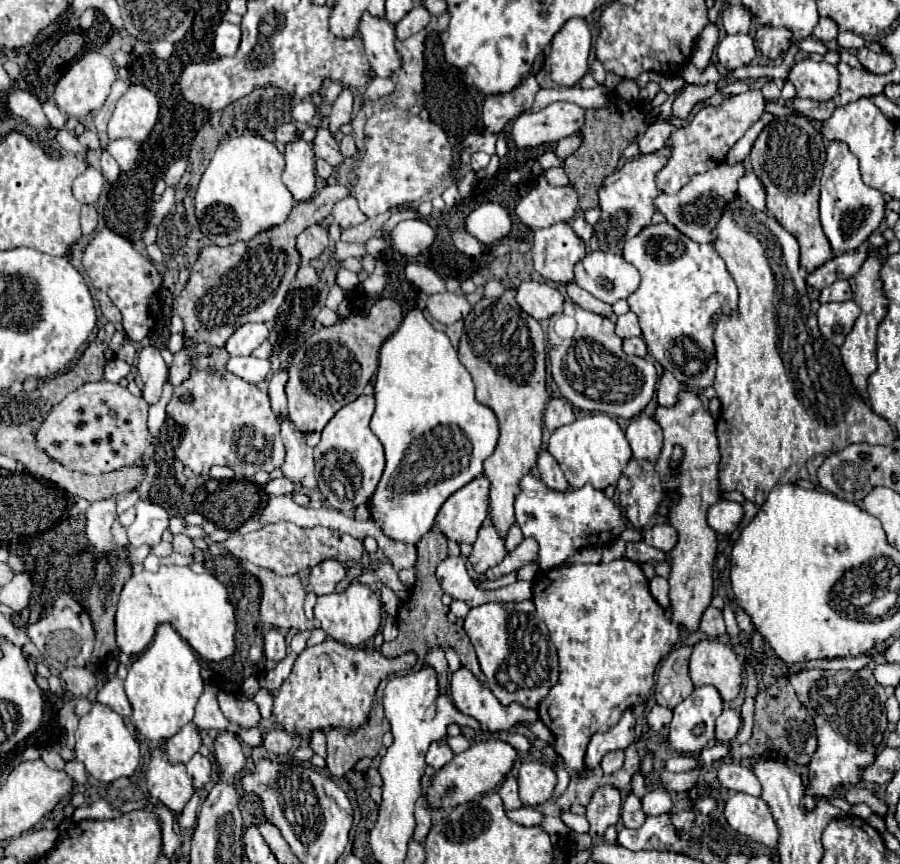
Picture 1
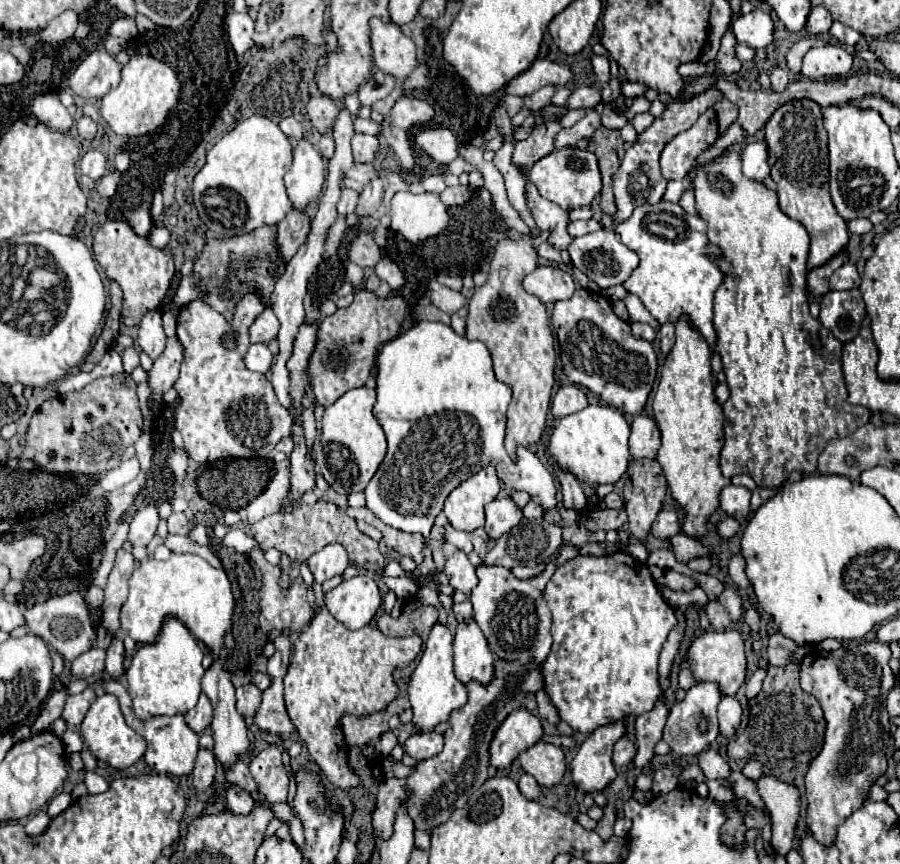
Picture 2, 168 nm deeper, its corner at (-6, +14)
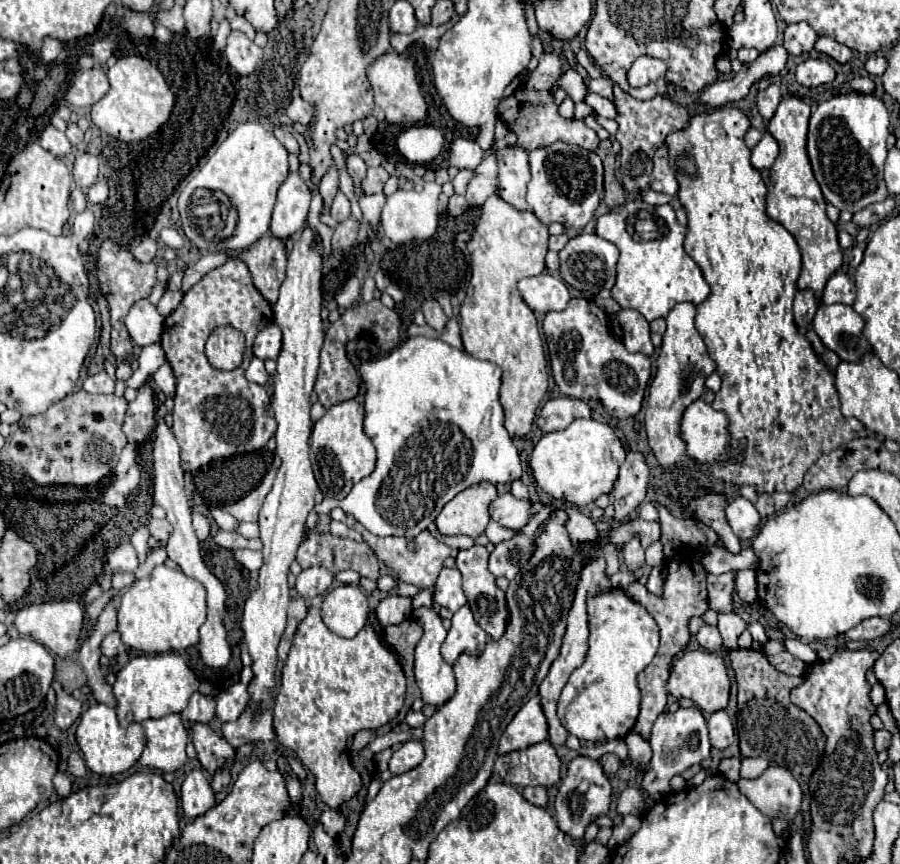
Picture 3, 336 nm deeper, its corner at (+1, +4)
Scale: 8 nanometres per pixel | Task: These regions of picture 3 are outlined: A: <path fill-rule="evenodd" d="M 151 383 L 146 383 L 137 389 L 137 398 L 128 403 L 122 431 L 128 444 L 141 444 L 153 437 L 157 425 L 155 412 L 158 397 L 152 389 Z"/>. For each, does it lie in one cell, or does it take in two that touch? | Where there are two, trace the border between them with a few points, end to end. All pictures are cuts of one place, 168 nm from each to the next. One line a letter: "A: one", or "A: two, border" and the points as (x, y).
A: one

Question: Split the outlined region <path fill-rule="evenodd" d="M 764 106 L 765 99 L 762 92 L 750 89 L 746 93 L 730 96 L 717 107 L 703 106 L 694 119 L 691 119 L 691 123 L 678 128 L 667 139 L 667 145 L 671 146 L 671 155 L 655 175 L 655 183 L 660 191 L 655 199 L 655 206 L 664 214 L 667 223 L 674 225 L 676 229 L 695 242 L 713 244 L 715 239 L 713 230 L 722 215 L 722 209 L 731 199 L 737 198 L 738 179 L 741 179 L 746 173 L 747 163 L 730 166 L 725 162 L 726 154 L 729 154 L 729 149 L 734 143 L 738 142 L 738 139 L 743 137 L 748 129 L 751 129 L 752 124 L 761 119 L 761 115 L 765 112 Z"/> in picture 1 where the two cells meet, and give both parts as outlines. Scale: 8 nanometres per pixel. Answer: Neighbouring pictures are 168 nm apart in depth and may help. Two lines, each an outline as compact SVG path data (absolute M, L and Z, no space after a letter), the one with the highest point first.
M750 89L746 93L730 96L717 107L703 106L691 123L680 127L667 139L671 146L671 155L666 164L655 175L655 183L659 191L674 194L685 187L694 175L706 173L709 169L725 162L726 154L738 139L751 129L752 124L764 114L765 99L762 92Z
M720 163L706 173L694 175L690 181L674 194L660 192L655 199L655 206L665 216L665 221L674 225L681 233L698 243L711 243L715 239L713 230L722 215L722 209L731 199L737 198L738 179L744 176L747 163L734 166Z

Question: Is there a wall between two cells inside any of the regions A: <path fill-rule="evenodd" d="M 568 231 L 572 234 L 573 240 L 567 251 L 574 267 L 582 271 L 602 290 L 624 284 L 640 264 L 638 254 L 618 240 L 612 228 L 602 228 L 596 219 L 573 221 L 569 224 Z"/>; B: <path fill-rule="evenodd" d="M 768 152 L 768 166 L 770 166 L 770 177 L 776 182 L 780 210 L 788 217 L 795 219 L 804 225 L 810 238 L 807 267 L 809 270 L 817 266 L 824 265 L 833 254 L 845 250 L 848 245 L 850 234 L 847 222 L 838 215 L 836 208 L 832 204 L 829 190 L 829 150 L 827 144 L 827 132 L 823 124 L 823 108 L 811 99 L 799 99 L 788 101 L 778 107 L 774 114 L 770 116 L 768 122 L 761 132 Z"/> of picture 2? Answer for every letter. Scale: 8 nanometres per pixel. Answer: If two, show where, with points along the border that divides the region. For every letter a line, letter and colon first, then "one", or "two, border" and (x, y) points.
A: two, border (601, 228), (587, 233), (573, 238)
B: one

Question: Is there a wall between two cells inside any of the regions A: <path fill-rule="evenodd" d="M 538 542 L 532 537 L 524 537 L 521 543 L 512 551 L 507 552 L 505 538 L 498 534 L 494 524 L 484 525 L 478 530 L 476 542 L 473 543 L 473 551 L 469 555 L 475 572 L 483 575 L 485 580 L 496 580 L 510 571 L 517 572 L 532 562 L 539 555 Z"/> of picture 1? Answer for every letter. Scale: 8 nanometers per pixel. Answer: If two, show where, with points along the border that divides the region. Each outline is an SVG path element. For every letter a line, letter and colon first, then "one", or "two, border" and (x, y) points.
A: two, border (507, 552), (497, 564), (481, 574)

